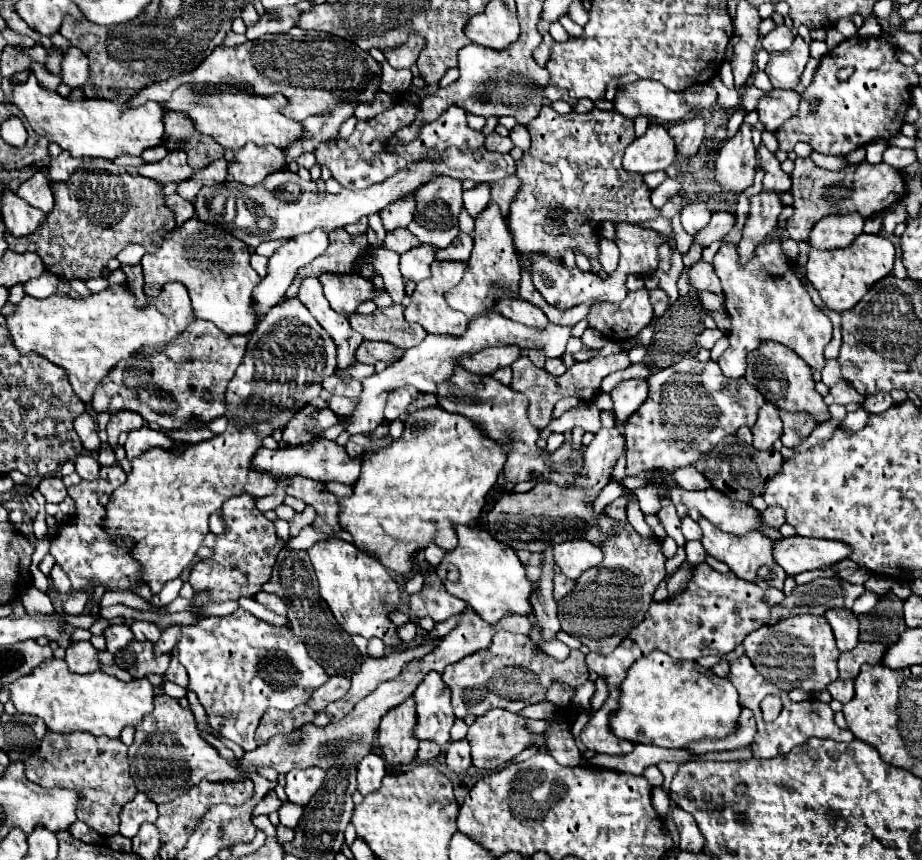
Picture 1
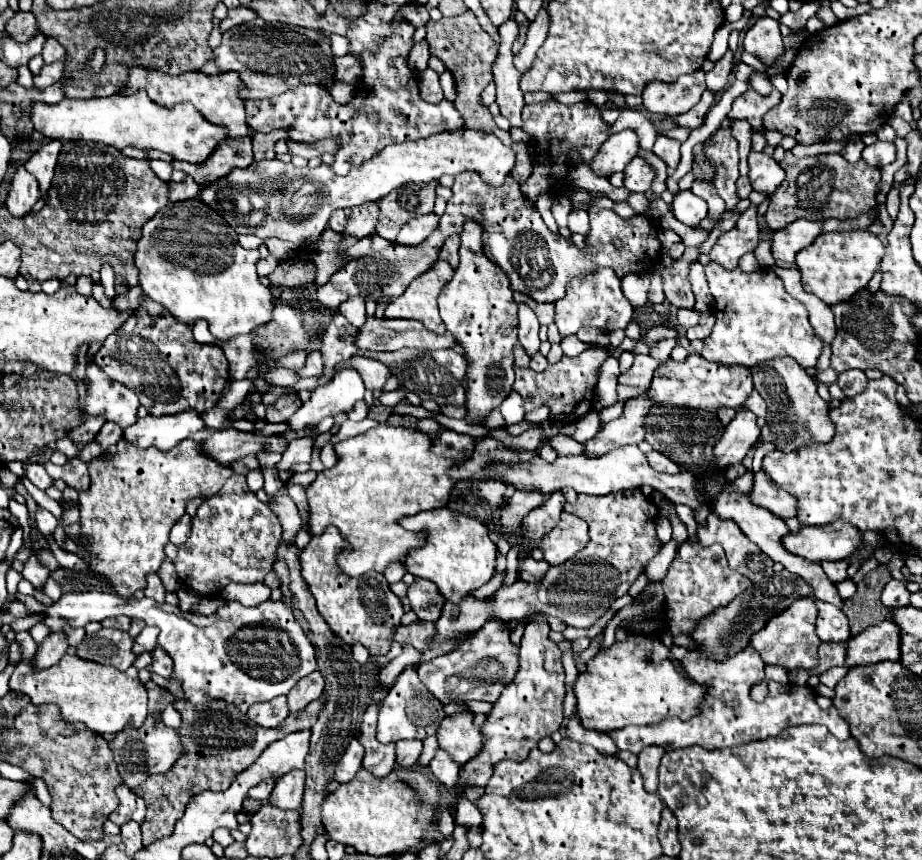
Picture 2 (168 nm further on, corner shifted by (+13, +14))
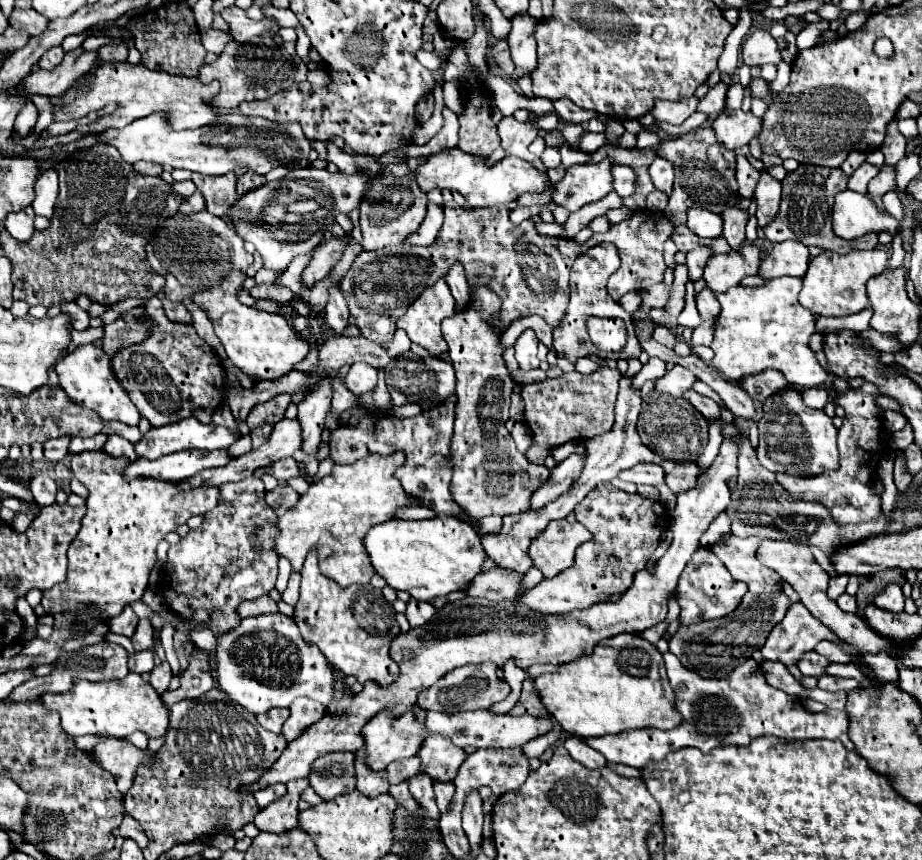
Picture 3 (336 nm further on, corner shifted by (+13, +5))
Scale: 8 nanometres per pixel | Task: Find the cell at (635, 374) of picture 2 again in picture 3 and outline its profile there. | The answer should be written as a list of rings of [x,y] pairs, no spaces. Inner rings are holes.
[[[675,365],[669,373],[665,373],[661,379],[657,379],[655,391],[665,393],[665,395],[673,395],[673,397],[681,397],[687,389],[691,389],[691,385],[695,381],[697,381],[697,377],[689,369]]]

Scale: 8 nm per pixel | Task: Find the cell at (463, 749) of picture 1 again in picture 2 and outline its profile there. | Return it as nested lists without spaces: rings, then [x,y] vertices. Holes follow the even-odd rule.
[[[437,748],[435,758],[429,764],[429,770],[433,772],[433,776],[437,778],[439,784],[451,788],[457,784],[457,774],[459,774],[459,766],[457,762],[453,762],[453,758],[449,758],[449,754],[445,754],[445,750]]]

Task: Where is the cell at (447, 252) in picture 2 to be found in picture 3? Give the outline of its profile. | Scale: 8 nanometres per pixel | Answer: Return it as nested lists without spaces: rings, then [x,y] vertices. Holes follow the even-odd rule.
[[[455,265],[449,275],[445,277],[447,285],[451,287],[451,293],[453,297],[457,299],[457,309],[463,311],[469,303],[469,285],[467,285],[467,279],[465,279],[465,273],[463,273],[463,267],[461,265]]]

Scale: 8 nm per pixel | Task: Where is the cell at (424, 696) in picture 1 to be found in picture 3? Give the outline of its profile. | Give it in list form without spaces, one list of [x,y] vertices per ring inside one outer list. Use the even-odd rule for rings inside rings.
[[[385,711],[373,717],[363,729],[363,745],[365,745],[365,765],[371,771],[383,771],[389,763],[413,757],[425,735],[419,737],[399,737],[397,733],[391,733],[391,723],[395,717],[387,715]]]

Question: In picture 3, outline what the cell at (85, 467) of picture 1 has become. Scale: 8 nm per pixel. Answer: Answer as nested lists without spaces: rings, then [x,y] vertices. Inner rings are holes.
[[[63,435],[63,437],[57,437],[57,439],[49,439],[49,441],[45,441],[45,443],[43,443],[45,457],[47,457],[49,461],[53,461],[53,463],[63,461],[63,459],[69,455],[69,451],[67,451],[69,441],[71,441],[69,435]]]

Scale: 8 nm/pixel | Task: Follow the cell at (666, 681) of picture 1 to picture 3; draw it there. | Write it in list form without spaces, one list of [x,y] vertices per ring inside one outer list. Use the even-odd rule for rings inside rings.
[[[621,633],[613,639],[603,639],[591,653],[563,663],[557,673],[539,675],[533,679],[533,687],[537,687],[549,715],[567,733],[603,737],[643,727],[667,731],[681,723],[681,715],[673,707],[675,695],[669,681],[661,677],[657,663],[653,661],[657,655],[661,653],[655,645],[649,645],[637,635]]]

